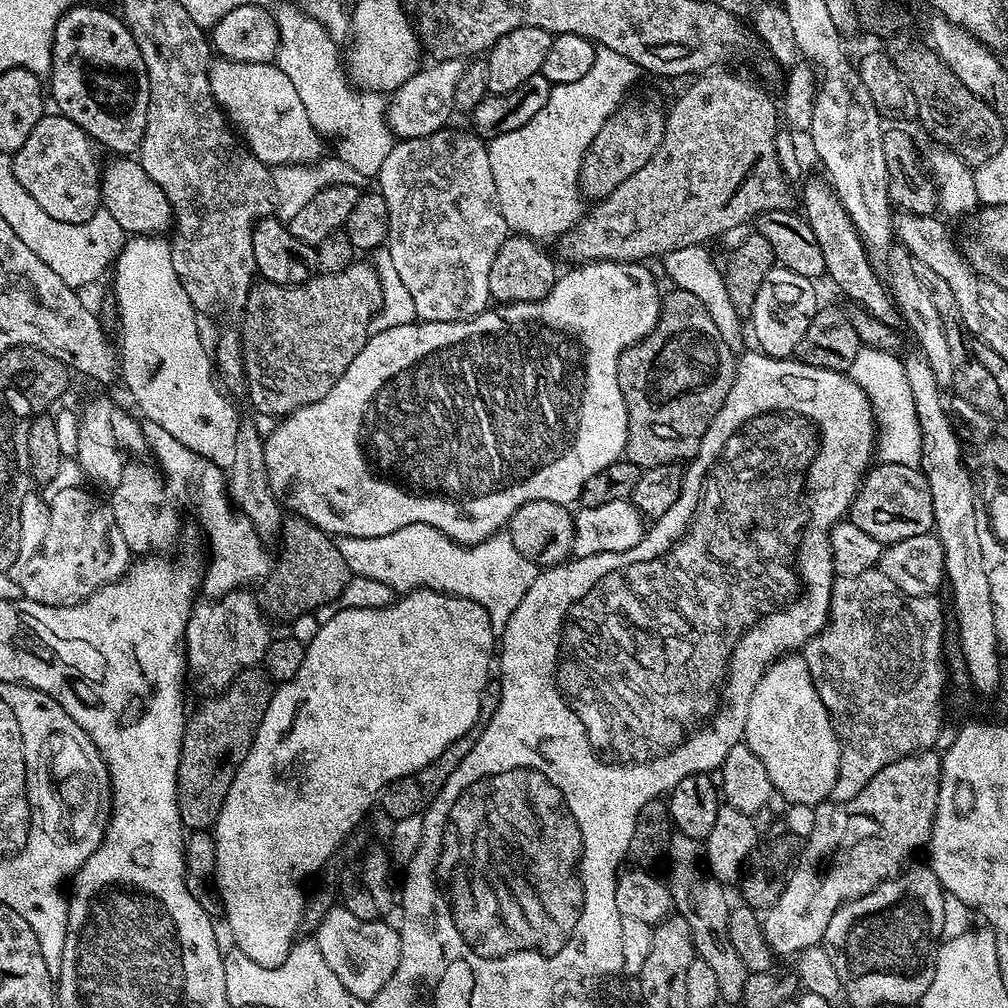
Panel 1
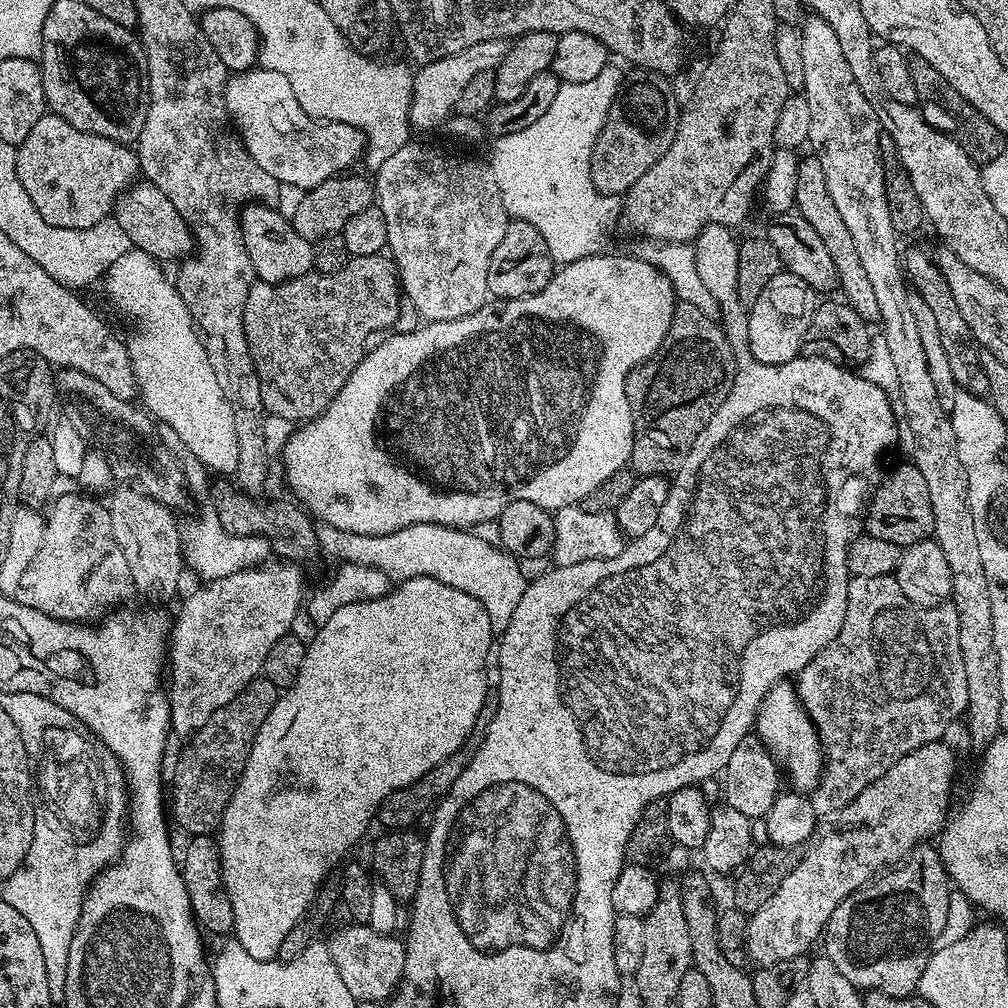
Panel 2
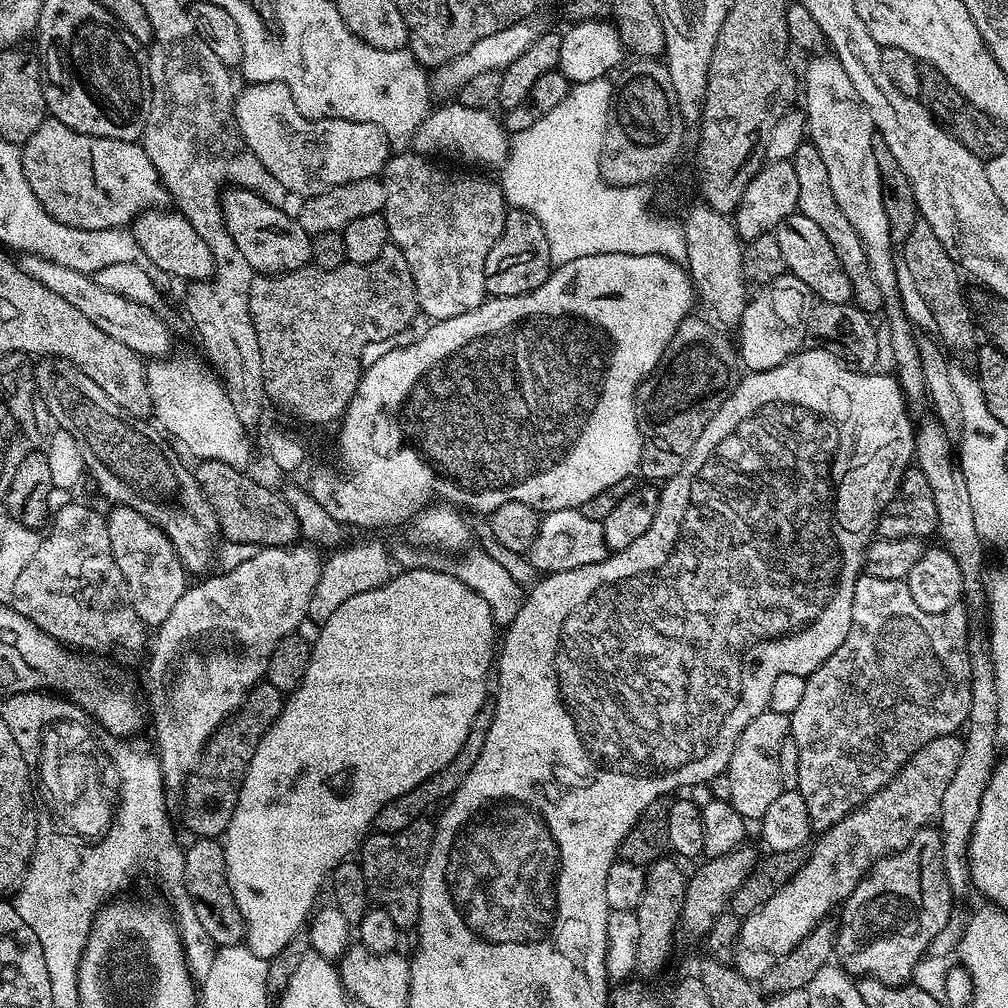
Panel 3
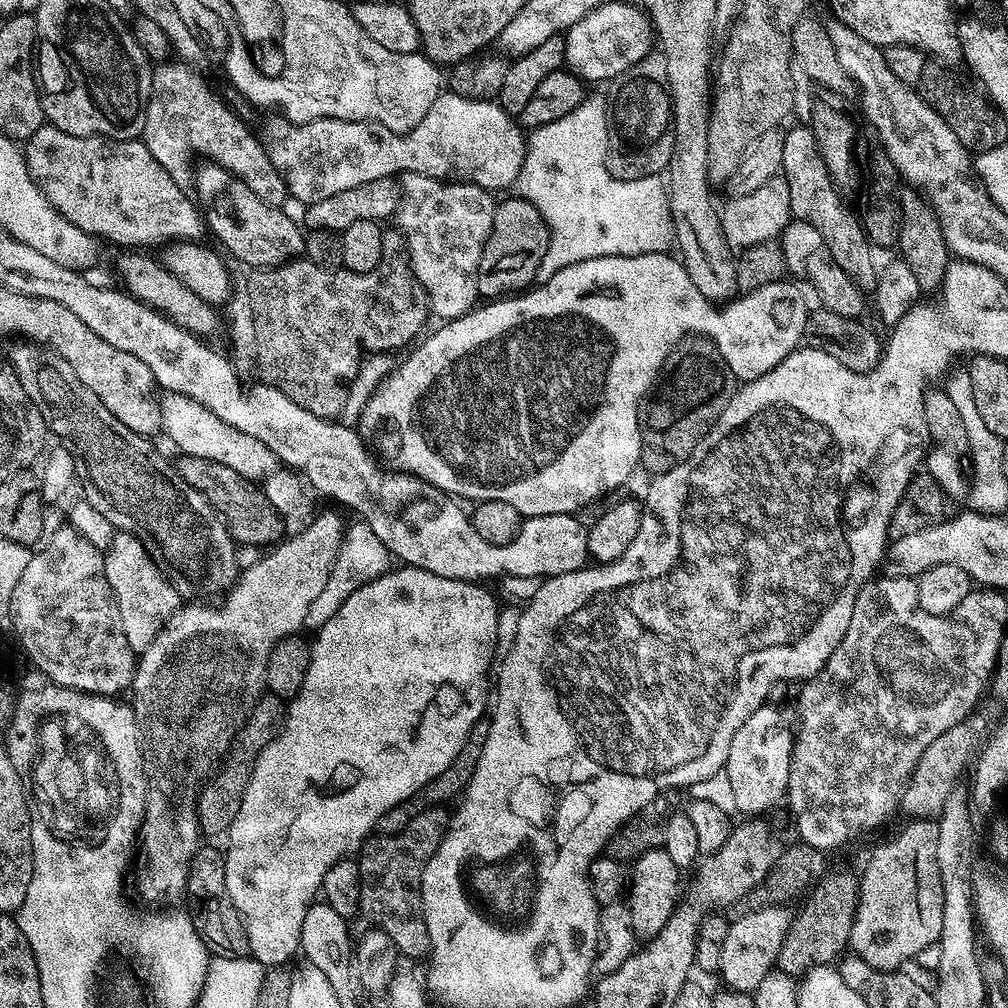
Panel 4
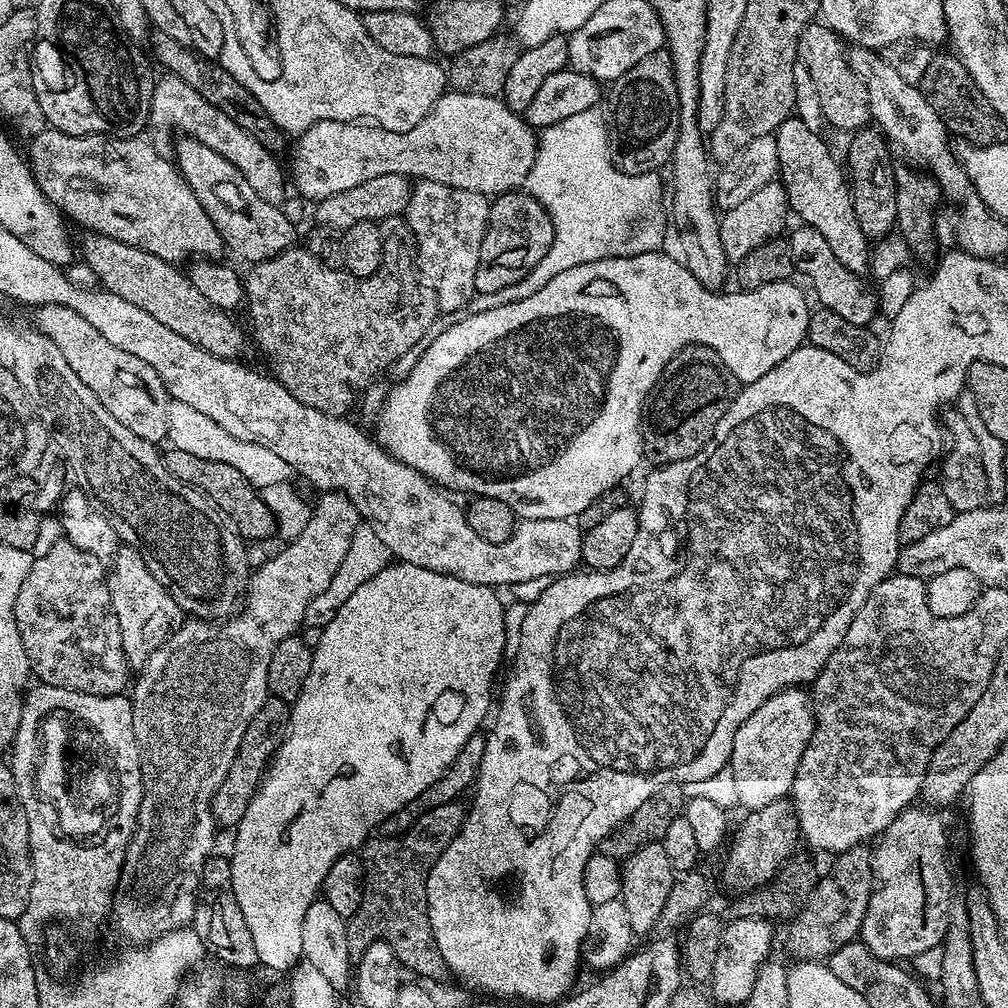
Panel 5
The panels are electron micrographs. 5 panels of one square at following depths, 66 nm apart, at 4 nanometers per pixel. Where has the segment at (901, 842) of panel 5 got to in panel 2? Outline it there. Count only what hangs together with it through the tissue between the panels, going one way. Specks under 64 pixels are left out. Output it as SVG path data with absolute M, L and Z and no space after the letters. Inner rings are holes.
M931 843L919 844L899 864L850 894L850 898L842 901L838 910L830 914L830 922L824 927L822 937L823 955L834 962L842 978L846 978L846 982L858 990L865 993L880 991L892 996L913 995L920 987L922 970L926 970L928 957L937 943L935 940L943 934L948 924L948 911L952 908L952 896L948 888L948 871L944 869L939 851Z

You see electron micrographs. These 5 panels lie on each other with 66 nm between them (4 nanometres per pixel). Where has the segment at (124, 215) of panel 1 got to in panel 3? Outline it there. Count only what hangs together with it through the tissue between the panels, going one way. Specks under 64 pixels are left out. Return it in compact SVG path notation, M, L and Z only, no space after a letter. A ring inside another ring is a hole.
M149 210L136 217L130 225L130 230L142 250L144 260L153 269L165 272L168 276L177 276L183 282L212 279L214 258L210 254L210 246L202 242L198 230L190 226L190 222L181 212L175 210Z

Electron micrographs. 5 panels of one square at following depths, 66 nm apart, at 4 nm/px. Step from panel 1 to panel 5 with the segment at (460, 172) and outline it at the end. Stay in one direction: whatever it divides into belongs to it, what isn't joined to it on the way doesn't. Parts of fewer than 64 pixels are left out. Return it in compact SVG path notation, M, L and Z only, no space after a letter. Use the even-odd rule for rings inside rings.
M416 180L412 184L412 193L410 194L410 202L408 203L408 211L406 213L406 219L408 219L408 224L406 223L407 231L411 232L412 239L416 246L416 259L418 261L418 271L424 278L425 284L434 290L436 295L436 307L441 313L451 314L450 312L459 313L461 310L459 308L464 308L468 304L468 299L474 296L476 292L476 271L478 270L478 258L482 254L482 238L486 234L488 229L488 215L492 209L489 197L483 196L480 192L475 192L474 190L462 190L461 188L455 188L454 186L446 186L442 182L430 182L429 180Z

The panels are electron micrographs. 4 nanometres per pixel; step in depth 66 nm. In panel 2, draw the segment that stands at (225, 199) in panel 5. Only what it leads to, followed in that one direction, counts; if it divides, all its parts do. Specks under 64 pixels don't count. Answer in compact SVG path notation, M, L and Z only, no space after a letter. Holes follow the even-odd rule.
M248 204L240 210L240 229L246 254L250 254L250 266L254 266L257 280L281 284L313 271L313 241L302 238L294 230L291 219L281 214L279 208L267 204Z

